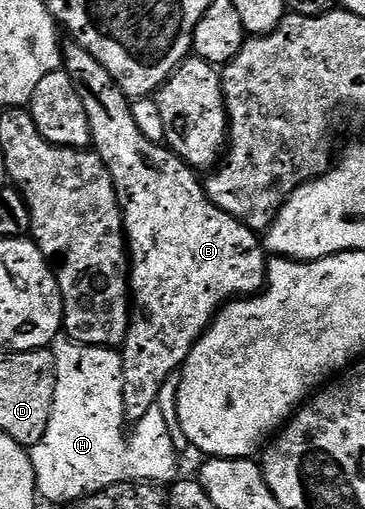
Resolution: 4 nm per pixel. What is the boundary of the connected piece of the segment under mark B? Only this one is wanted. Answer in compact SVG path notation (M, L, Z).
M68 44L63 50L63 60L65 62L65 72L69 79L77 87L77 95L81 95L81 103L85 103L85 111L89 115L89 127L91 128L91 145L94 152L98 153L100 159L105 163L109 175L113 179L113 187L117 191L119 205L123 209L123 232L127 235L129 246L129 260L131 262L131 322L126 339L123 340L121 352L123 354L123 416L128 422L137 423L149 415L151 409L156 408L158 395L161 394L161 387L169 379L169 375L180 372L181 366L186 362L187 356L193 351L193 347L203 337L203 332L209 328L215 319L215 314L232 299L240 297L250 297L262 290L267 284L267 263L268 254L265 252L264 242L260 234L249 228L245 223L241 223L233 215L229 215L217 207L207 198L207 190L202 180L198 181L196 170L192 169L187 162L178 157L173 150L167 148L166 144L145 139L141 127L137 127L135 116L131 110L132 102L123 94L121 87L105 71L89 51L85 51L79 45Z

